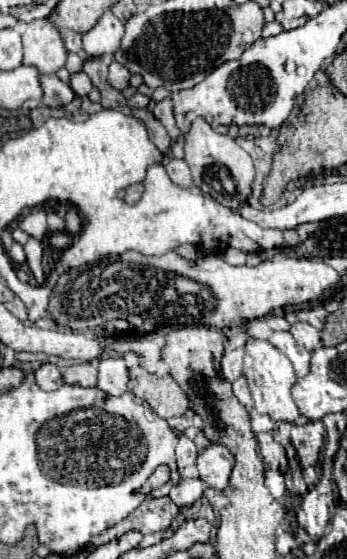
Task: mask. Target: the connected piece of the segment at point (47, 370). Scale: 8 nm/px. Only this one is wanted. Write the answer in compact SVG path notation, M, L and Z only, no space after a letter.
M43 363L35 371L35 379L37 379L37 385L43 391L55 391L55 389L59 389L63 385L63 375L59 373L57 365L53 365L53 363Z

